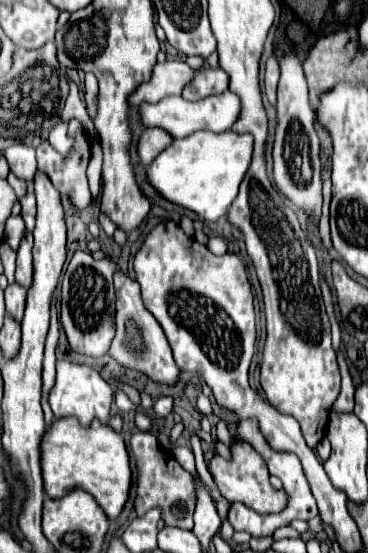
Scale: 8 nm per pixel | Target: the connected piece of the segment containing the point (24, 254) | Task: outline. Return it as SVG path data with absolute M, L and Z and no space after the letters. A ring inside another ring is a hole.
M30 232L24 236L16 254L18 254L16 282L28 290L32 286L32 274L34 274L34 268L32 268L32 234Z

